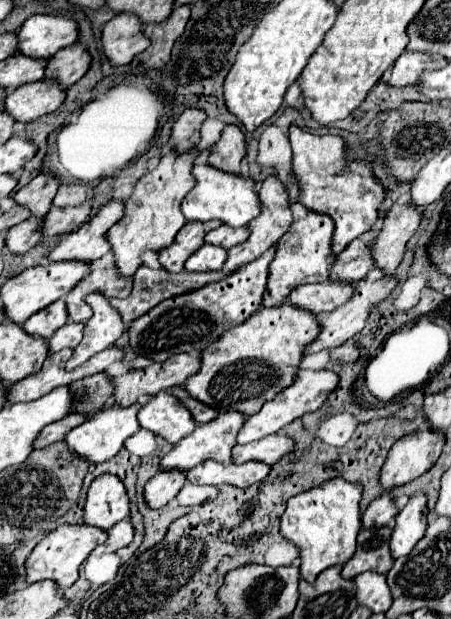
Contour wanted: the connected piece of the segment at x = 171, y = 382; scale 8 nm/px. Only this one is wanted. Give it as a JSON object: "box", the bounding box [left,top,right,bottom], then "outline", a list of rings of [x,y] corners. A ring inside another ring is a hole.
{"box":[115,354,201,406],"outline":[[[177,354],[165,362],[149,364],[143,370],[131,370],[125,376],[115,378],[115,400],[119,406],[131,406],[139,396],[153,396],[161,390],[183,384],[189,376],[197,374],[201,356]]]}

